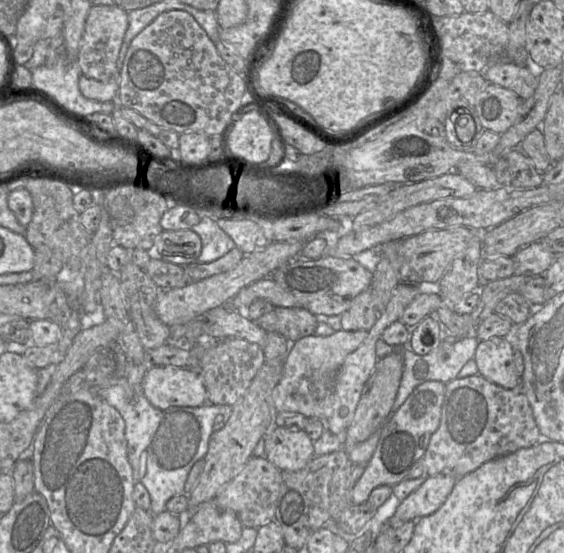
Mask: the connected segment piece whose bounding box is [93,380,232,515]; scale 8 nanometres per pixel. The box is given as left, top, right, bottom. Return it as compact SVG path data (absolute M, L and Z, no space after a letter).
M124 380L110 387L93 389L97 395L113 406L125 421L128 460L132 466L135 481L142 483L150 494L150 512L157 515L166 511L166 504L170 498L185 493L185 482L192 466L205 457L211 435L225 426L231 416L232 406L205 403L199 407L170 407L163 410L154 407L143 393L135 398L129 398Z

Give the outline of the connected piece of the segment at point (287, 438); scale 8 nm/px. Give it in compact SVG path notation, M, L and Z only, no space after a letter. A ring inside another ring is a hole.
M273 426L264 436L265 457L280 471L298 471L314 457L313 441L297 427Z

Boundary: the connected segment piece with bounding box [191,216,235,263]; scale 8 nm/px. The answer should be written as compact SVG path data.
M202 216L200 221L191 229L199 235L202 243L197 262L212 262L235 247L232 238L211 217Z

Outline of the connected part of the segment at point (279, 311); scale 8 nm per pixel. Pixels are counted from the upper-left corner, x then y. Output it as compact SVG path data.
M274 307L259 317L255 323L268 332L282 335L288 342L313 335L319 318L302 307Z

